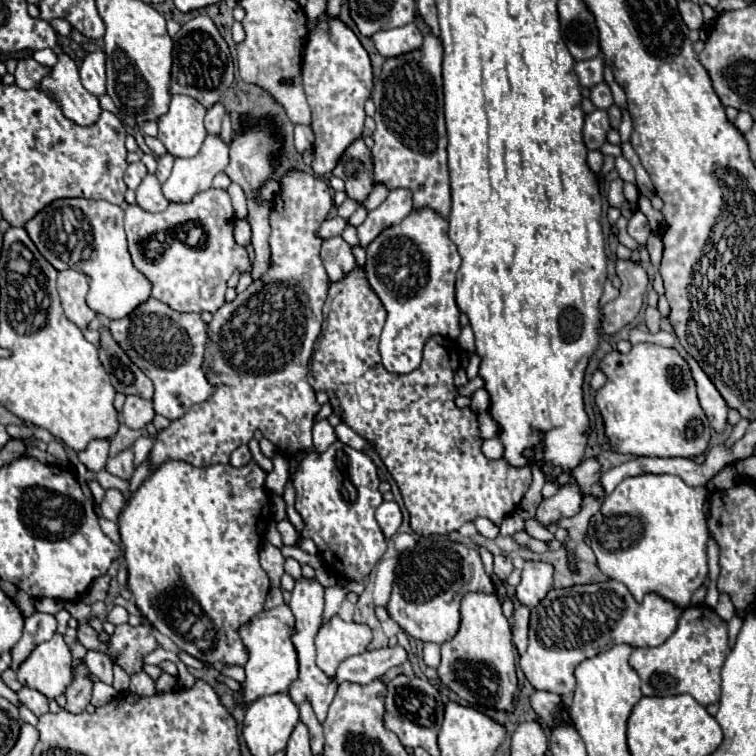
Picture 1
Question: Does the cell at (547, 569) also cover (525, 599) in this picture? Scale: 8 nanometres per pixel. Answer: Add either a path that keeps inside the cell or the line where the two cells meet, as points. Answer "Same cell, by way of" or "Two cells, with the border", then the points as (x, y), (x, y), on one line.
Same cell, by way of (540, 587)

